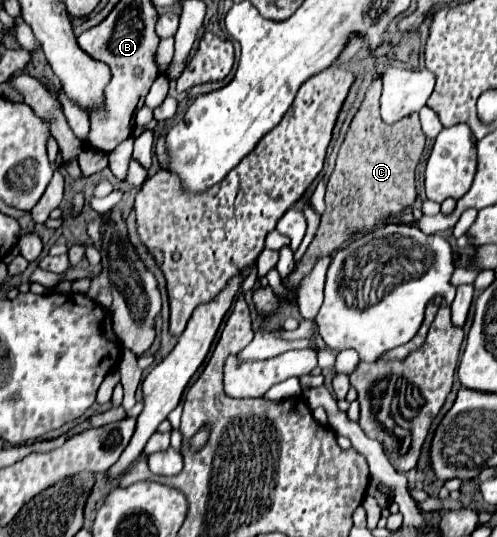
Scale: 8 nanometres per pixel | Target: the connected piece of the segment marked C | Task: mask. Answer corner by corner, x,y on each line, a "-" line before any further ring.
375,78
371,88
365,94
365,100
355,114
345,142
339,150
335,172
329,178
325,204
327,210
321,216
319,230
305,252
303,260
295,266
291,276
285,280
285,286
295,294
303,276
313,270
313,264
319,256
333,254
337,248
347,244
351,236
347,234
351,228
359,228
361,232
375,228
375,224
383,218
397,216
401,210
409,208
415,198
415,166
425,148
425,134
419,124
419,116
407,116
401,122
385,124
379,116
379,98
381,98
381,80

